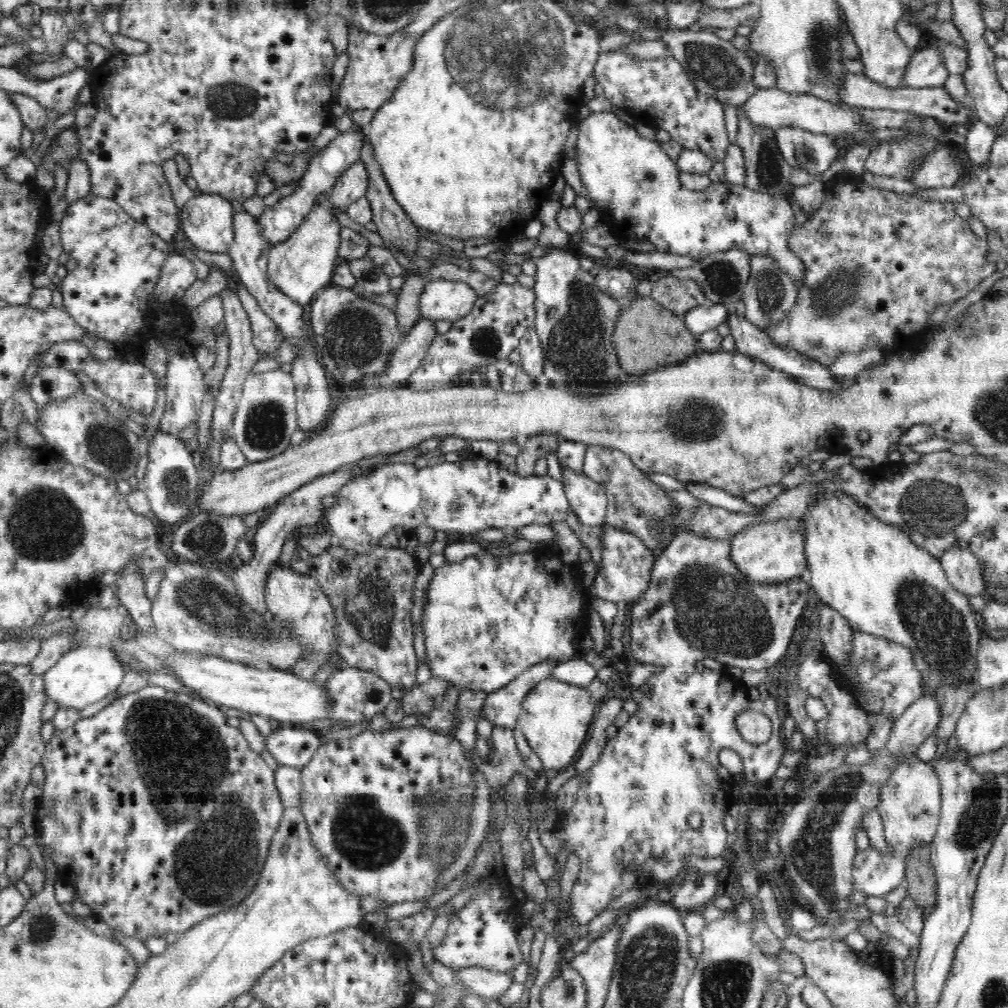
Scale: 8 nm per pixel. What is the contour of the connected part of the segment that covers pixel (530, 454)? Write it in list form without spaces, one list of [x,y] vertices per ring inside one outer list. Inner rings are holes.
[[[550,432],[536,434],[521,441],[522,450],[516,456],[516,475],[527,478],[533,475],[537,460],[547,458],[549,450],[556,450],[562,438]]]

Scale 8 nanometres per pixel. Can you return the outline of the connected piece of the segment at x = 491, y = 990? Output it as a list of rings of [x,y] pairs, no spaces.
[[[474,966],[460,968],[454,974],[455,978],[468,987],[470,992],[492,1000],[498,1000],[500,996],[504,996],[510,984],[514,982],[511,972],[497,972]]]

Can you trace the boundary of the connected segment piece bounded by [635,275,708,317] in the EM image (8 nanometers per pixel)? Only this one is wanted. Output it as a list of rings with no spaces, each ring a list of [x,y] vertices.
[[[668,275],[659,278],[656,282],[640,281],[637,288],[635,294],[638,294],[638,297],[650,297],[666,310],[680,317],[688,309],[708,304],[698,283],[689,278]]]

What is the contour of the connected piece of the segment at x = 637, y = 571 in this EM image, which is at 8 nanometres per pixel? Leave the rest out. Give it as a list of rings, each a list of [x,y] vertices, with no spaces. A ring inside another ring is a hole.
[[[606,525],[602,528],[602,561],[595,581],[586,589],[587,594],[612,603],[637,601],[646,593],[657,553],[650,551],[632,532]]]

